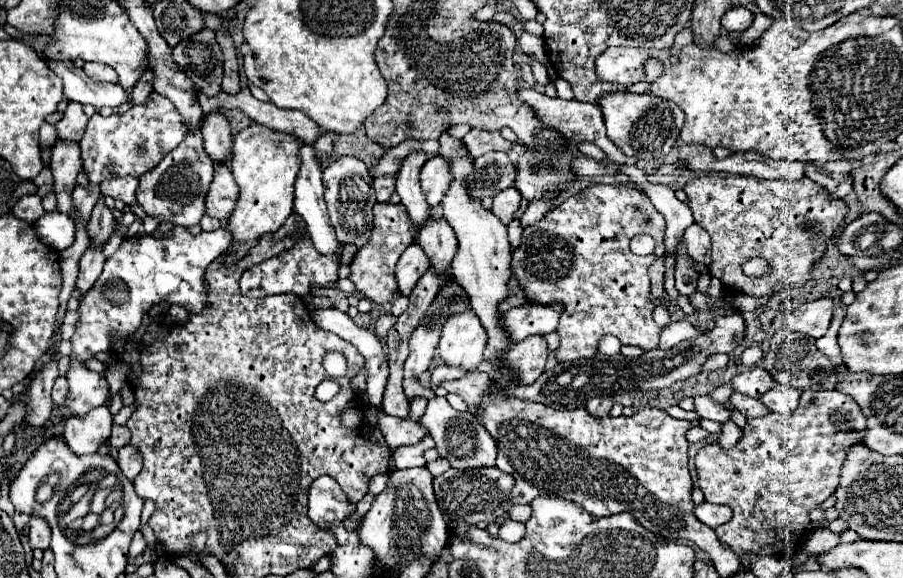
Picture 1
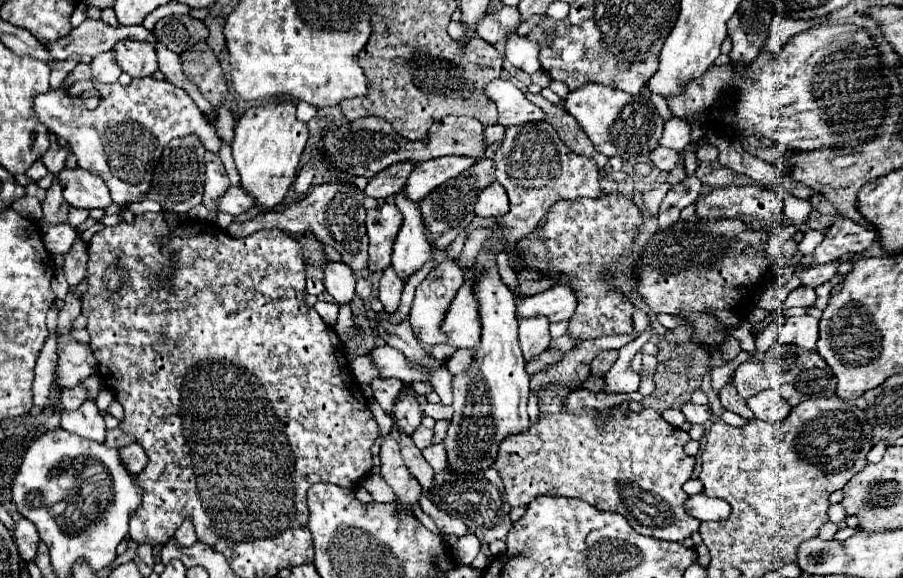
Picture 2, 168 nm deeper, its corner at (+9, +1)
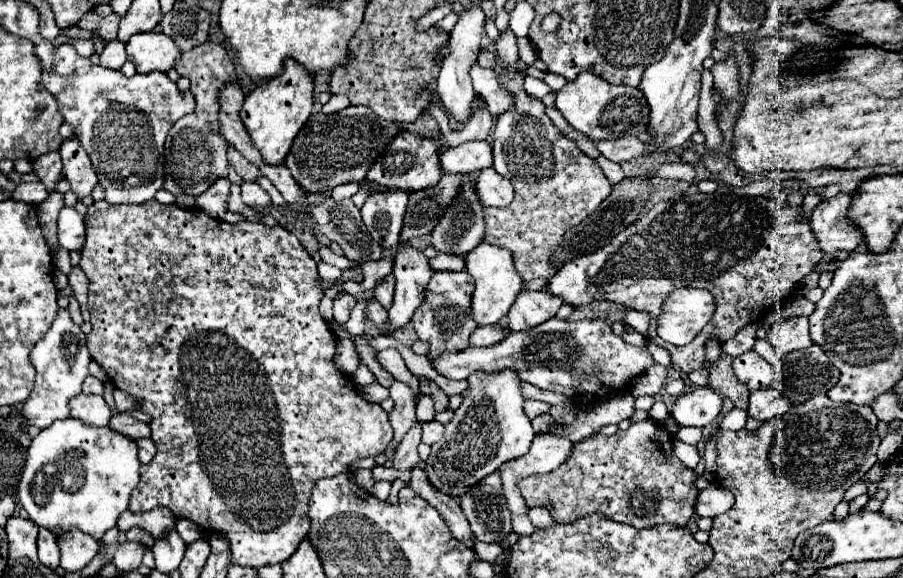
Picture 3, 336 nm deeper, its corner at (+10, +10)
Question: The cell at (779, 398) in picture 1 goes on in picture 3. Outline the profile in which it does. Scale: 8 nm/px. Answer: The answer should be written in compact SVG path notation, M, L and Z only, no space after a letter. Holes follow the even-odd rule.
M761 389L753 391L749 397L749 417L757 421L767 421L773 417L779 417L787 413L791 407L789 401L785 401L775 389Z

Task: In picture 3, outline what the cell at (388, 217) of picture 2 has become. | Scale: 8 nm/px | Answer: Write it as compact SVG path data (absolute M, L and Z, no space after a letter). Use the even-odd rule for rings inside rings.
M391 189L369 195L361 207L361 219L365 227L369 229L375 243L383 245L385 249L393 249L399 243L407 197L409 195L405 191Z

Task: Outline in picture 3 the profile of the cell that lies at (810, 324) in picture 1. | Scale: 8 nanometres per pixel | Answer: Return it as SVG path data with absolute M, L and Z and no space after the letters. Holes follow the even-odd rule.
M793 317L781 323L775 323L767 333L767 341L771 343L777 357L785 357L791 351L801 351L813 345L809 337L809 321L807 317Z

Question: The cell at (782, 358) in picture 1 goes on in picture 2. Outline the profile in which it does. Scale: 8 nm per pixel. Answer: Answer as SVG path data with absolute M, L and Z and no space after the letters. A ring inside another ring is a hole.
M774 344L766 352L762 366L768 374L772 388L776 392L780 392L782 398L790 406L796 406L798 402L802 402L806 398L834 396L834 392L836 392L836 376L816 350L802 350L800 346L794 346L794 344Z

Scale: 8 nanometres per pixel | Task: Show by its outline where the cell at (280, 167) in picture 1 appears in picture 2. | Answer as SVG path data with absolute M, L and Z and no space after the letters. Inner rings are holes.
M292 102L250 108L234 128L232 154L240 174L240 188L252 196L254 206L262 214L272 212L284 200L296 178L296 168L306 148L308 128L304 122L298 122L294 114L296 106Z

